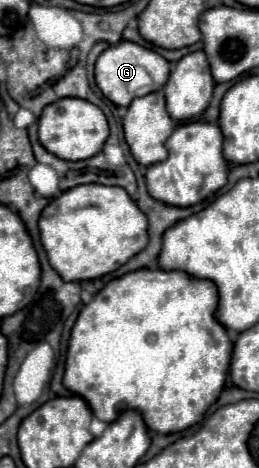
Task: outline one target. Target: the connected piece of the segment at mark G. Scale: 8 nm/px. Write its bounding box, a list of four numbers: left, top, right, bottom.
[96,40,170,106]

